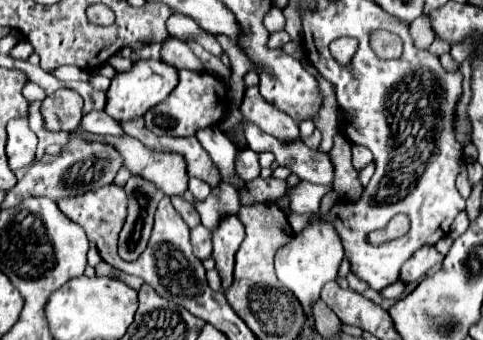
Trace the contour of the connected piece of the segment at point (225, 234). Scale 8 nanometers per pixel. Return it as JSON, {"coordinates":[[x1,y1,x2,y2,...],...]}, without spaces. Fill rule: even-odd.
{"coordinates":[[233,215,233,217,225,217,219,227,213,231,213,259,215,259,215,267,223,279,223,291,227,291,227,287,233,281,233,263,235,263,235,253,243,241,245,235,245,227,243,223]]}

